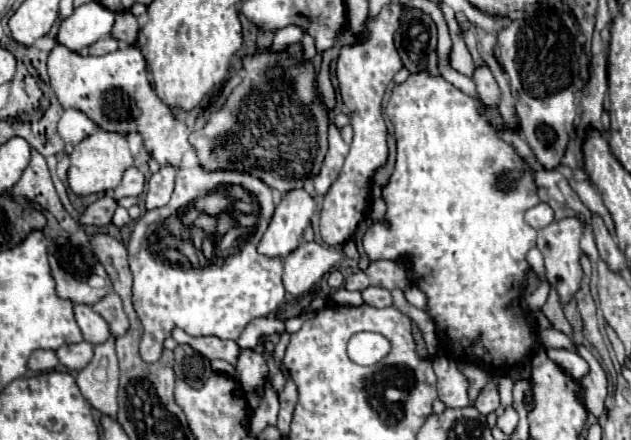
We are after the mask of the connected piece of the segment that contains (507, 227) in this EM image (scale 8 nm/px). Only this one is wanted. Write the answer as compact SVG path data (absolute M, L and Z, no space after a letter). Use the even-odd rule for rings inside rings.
M427 71L411 75L405 83L393 87L385 113L393 121L397 139L397 165L383 189L389 227L375 223L367 229L363 237L365 253L371 261L395 261L401 255L411 259L411 281L427 295L429 315L441 339L453 347L455 359L479 359L489 373L509 371L539 347L529 319L517 319L509 309L513 299L521 297L521 281L529 269L525 255L537 237L537 231L523 219L525 211L539 203L533 171L523 161L521 177L521 157L499 139L493 125L503 123L501 115L497 111L471 115L469 95L455 89L443 77L431 77ZM469 135L475 147L469 147Z

